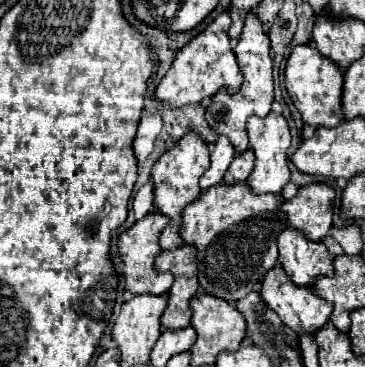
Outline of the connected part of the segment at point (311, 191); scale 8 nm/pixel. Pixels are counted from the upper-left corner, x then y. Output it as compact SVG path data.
M325 182L301 186L299 192L283 204L293 228L305 232L311 240L321 240L333 226L335 190Z

